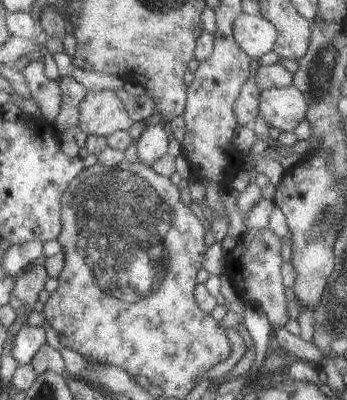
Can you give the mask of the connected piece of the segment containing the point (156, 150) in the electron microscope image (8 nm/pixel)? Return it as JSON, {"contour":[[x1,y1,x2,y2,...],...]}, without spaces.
{"contour":[[163,122,149,126,138,140,138,157,149,166,155,165,169,153,171,137]]}

